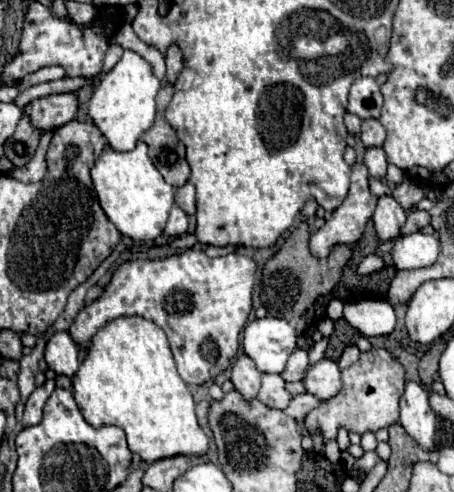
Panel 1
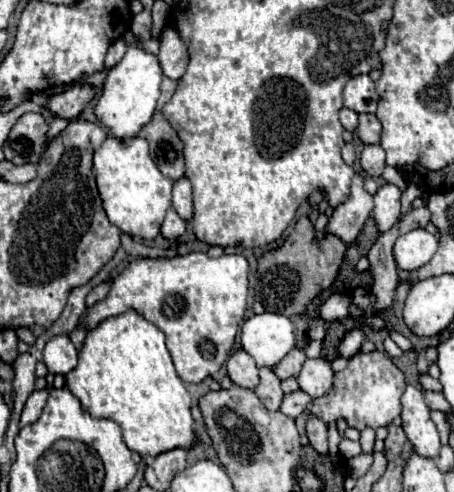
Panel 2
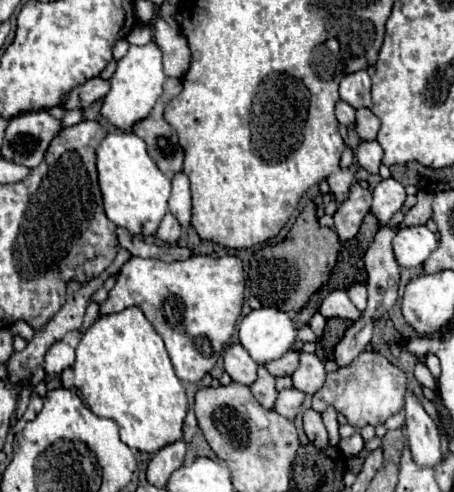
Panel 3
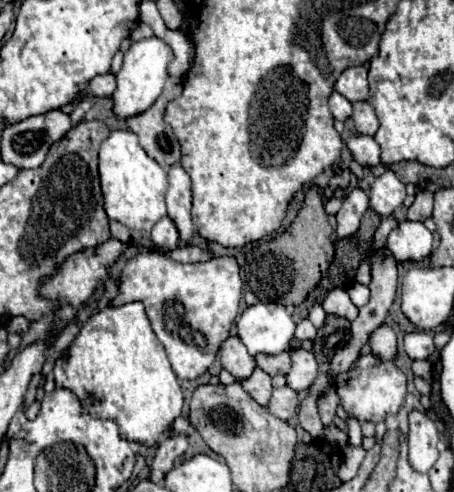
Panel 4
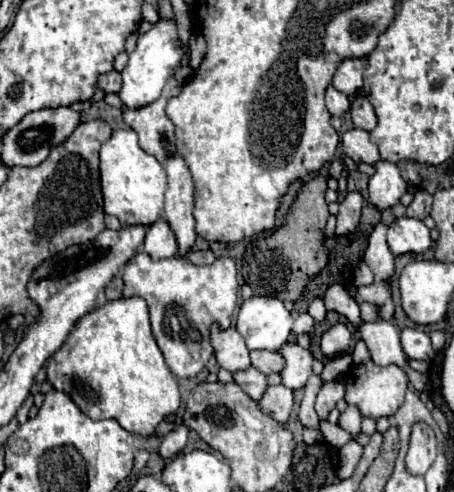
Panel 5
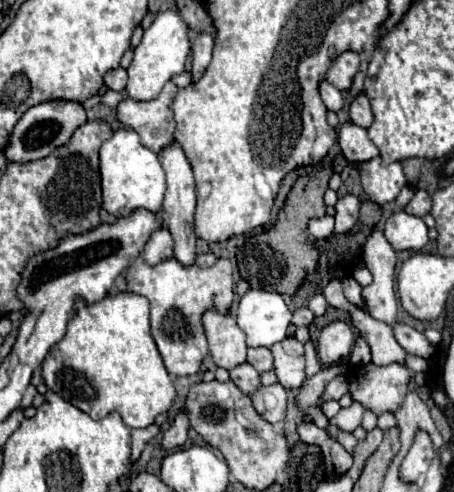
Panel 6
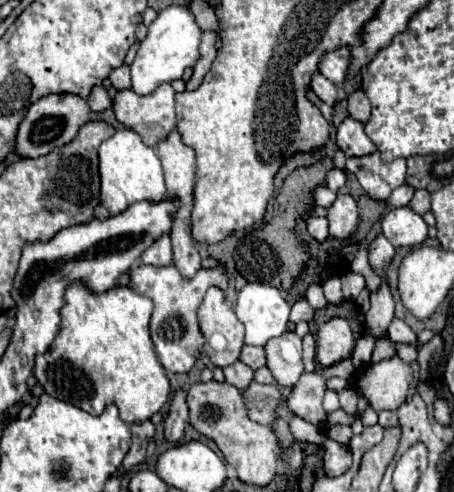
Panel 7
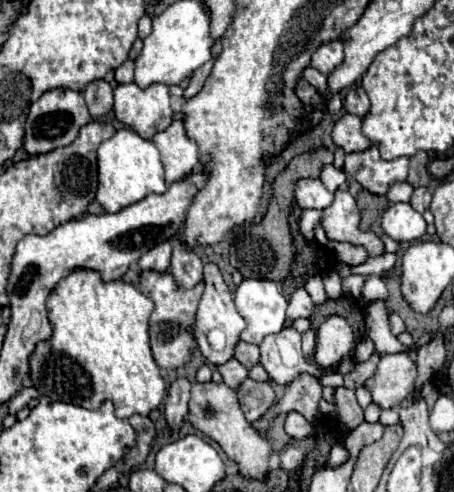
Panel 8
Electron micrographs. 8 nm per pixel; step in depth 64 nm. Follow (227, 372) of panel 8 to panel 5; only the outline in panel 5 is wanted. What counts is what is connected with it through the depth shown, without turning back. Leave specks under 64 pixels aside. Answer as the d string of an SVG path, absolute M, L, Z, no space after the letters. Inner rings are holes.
M248 368L244 372L236 372L234 374L234 382L238 382L238 386L242 386L242 390L256 402L260 400L260 396L264 396L264 392L268 388L266 376L256 368Z

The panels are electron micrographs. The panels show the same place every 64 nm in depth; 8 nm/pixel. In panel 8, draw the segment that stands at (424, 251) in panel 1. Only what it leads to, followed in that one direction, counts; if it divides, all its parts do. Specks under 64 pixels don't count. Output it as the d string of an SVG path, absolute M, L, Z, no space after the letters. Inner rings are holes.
M392 204L382 216L382 230L396 242L414 242L426 234L426 222L410 204Z

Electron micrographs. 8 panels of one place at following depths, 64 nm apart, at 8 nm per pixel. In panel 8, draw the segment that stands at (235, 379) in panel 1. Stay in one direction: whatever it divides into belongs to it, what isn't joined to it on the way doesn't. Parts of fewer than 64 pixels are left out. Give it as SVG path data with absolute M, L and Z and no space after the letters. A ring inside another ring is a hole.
M214 262L204 264L203 280L206 282L206 290L202 294L198 312L196 312L196 342L204 358L216 366L226 364L228 360L234 358L236 344L240 342L240 334L246 328L246 322L234 308L234 299L228 286L224 284L218 266Z

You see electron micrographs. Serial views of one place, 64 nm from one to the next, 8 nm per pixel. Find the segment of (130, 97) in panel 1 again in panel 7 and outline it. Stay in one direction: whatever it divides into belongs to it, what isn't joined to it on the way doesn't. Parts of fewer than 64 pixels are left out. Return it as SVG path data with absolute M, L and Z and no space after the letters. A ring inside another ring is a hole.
M168 6L162 12L158 12L156 20L148 26L148 34L140 42L136 58L130 66L130 72L132 72L130 88L140 96L148 96L160 84L182 78L184 70L192 68L200 56L200 52L198 52L200 34L202 34L202 30L198 28L192 14L184 6Z

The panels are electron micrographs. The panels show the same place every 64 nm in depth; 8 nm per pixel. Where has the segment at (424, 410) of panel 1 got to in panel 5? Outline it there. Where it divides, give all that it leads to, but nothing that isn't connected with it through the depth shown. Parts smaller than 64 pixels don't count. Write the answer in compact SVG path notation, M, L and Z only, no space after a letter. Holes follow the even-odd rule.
M414 422L410 448L406 454L406 468L410 474L422 476L432 466L438 454L438 442L434 430L426 422Z

